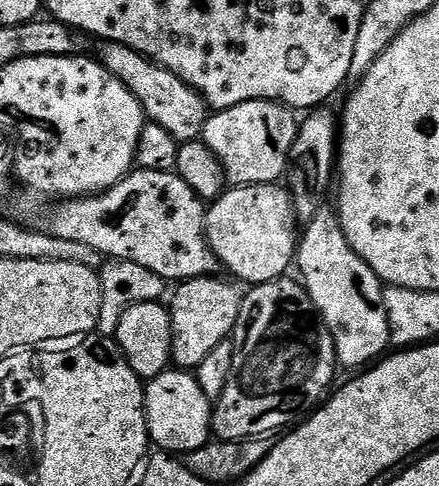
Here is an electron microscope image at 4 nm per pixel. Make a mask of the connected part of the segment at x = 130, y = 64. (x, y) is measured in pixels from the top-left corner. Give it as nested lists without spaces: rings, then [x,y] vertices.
[[[108,42],[103,47],[104,49],[98,53],[100,63],[135,94],[145,117],[151,123],[170,130],[170,134],[174,134],[177,142],[201,139],[210,109],[200,93],[195,92],[185,80],[178,78],[178,74],[160,64],[155,64],[153,60],[146,59],[143,54],[135,52],[130,46]]]

